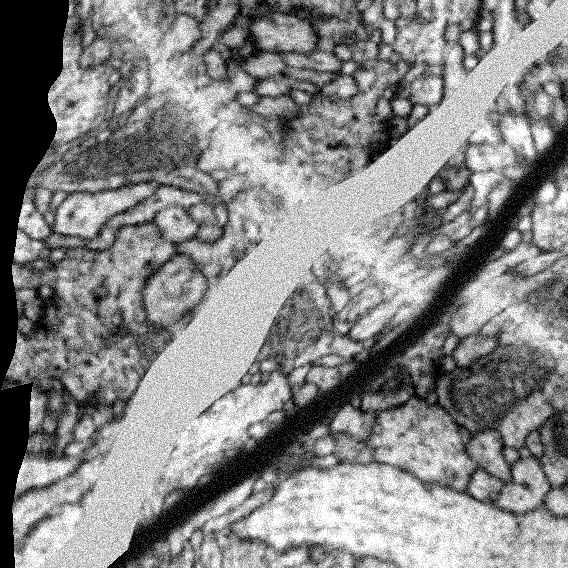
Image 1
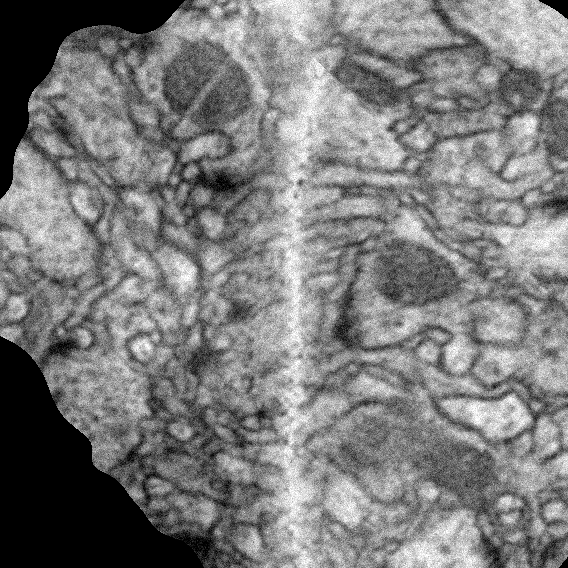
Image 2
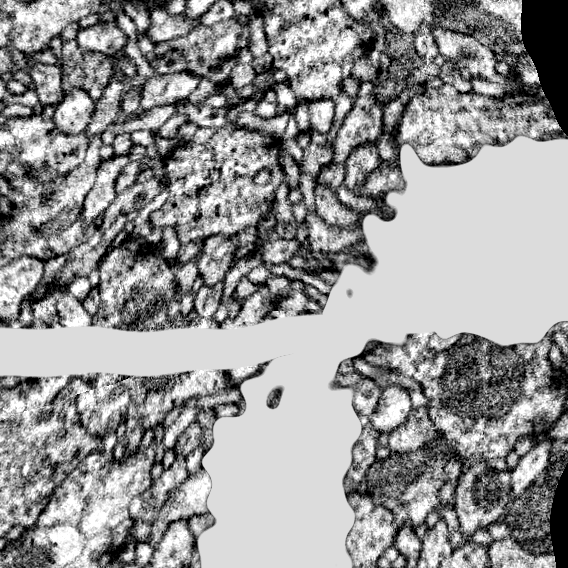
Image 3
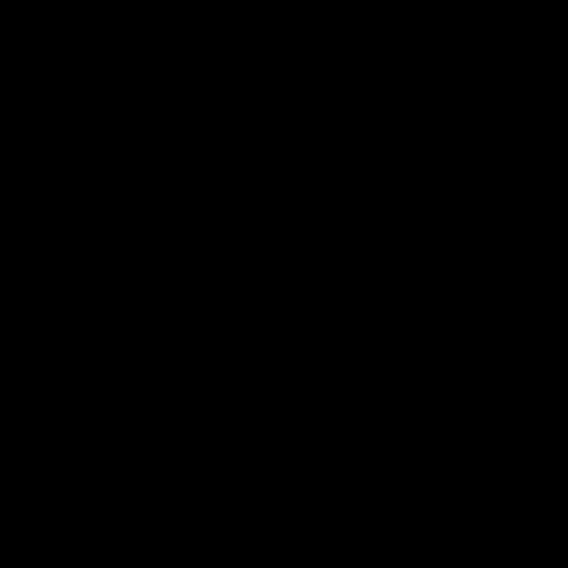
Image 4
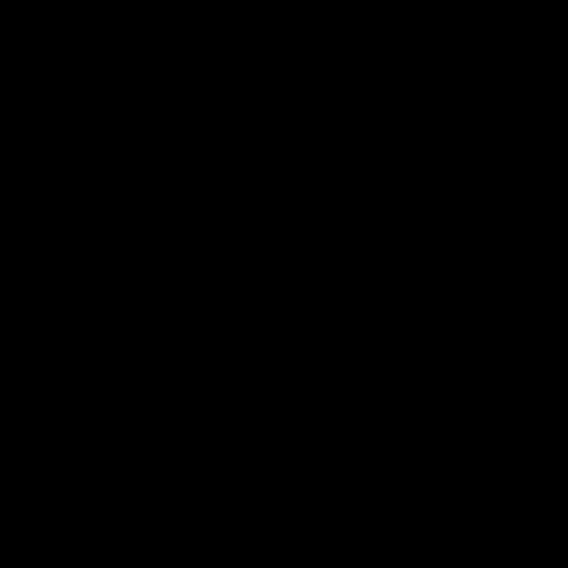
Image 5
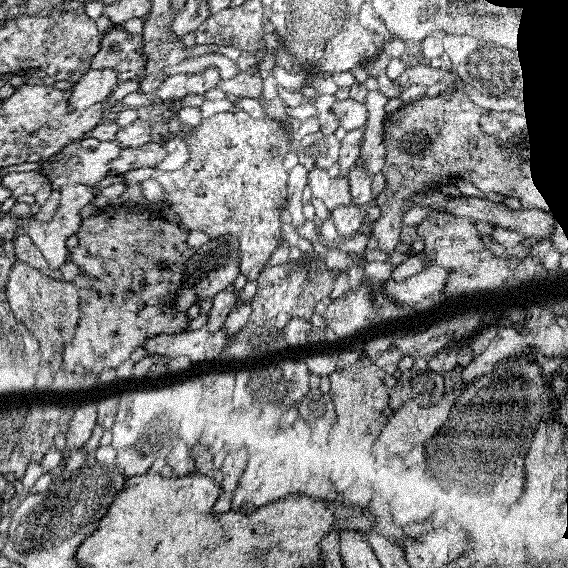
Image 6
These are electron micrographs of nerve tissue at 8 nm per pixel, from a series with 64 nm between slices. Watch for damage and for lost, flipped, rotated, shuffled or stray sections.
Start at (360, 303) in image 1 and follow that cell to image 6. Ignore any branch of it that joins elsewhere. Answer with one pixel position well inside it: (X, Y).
(223, 305)

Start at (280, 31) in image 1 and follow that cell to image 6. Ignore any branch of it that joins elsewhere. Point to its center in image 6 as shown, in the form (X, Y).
(175, 89)

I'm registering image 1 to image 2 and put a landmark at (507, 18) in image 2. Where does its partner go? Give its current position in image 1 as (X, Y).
(352, 493)

